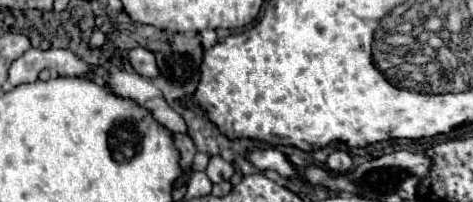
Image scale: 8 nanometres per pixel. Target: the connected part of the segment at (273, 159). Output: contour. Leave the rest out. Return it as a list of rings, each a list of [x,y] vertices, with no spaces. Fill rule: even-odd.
[[[276,148],[268,150],[254,150],[248,154],[248,160],[258,168],[258,170],[274,170],[282,178],[294,178],[298,176],[294,164]]]

